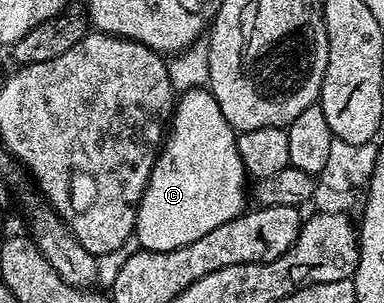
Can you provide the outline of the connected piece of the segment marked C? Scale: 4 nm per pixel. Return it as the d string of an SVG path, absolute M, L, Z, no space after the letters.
M193 89L191 92L183 93L175 101L170 127L162 141L156 164L152 167L148 185L140 199L140 205L136 208L134 239L143 251L165 252L190 246L190 242L198 242L198 238L210 234L210 230L222 226L222 222L230 222L245 211L246 173L242 160L238 158L236 137L237 133L226 122L226 118L222 118L222 110L218 110L218 102L211 91Z

